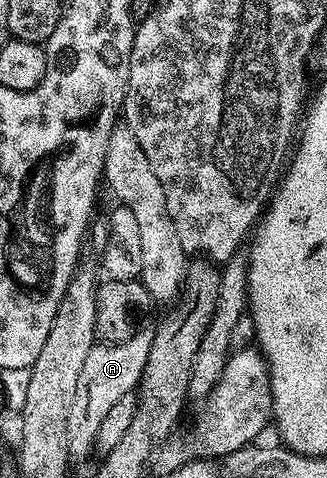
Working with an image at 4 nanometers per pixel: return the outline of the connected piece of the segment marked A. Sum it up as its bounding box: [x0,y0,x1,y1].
[67,331,152,462]

